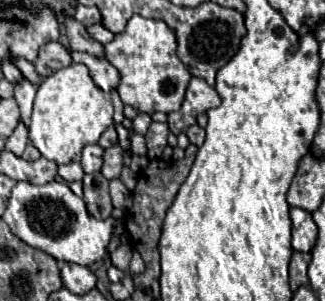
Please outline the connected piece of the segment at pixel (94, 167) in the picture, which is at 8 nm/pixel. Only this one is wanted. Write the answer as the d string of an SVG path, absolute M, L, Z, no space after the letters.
M87 145L83 149L83 159L81 159L81 167L85 173L97 173L101 171L103 165L103 149L99 145Z

